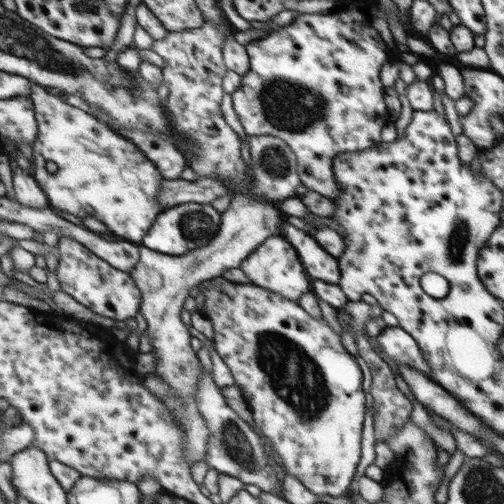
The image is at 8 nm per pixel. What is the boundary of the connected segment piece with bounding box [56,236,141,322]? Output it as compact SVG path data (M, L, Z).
M61 236L57 247L60 258L56 274L63 291L86 308L90 308L92 312L106 316L106 318L123 322L138 314L138 308L141 308L141 290L136 288L135 279L128 271L113 267L111 263L88 250L83 243L76 239Z

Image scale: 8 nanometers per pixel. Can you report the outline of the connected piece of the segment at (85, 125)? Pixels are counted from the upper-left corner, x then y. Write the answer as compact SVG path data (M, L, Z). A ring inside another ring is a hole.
M32 83L30 99L35 106L35 118L39 121L39 137L31 144L33 153L32 175L46 193L52 209L68 212L75 217L96 217L104 223L117 239L140 242L161 213L160 192L164 182L163 175L132 140L115 132L110 125L100 121L89 113L62 102L58 96L52 96L48 90Z

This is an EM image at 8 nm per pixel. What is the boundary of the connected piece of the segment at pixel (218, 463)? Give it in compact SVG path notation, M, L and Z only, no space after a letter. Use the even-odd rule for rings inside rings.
M202 365L197 403L200 414L203 414L208 428L211 430L206 458L206 462L211 468L216 469L218 472L234 475L244 484L254 484L260 490L272 495L277 494L277 488L280 486L282 490L282 483L279 483L281 480L276 474L276 468L270 465L266 456L262 438L254 432L248 423L238 417L238 414L233 409L230 409L224 395L220 393L220 388L214 383L212 376L204 371Z

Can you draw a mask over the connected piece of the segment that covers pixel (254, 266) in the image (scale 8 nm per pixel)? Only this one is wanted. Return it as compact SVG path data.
M282 236L270 237L240 267L252 285L299 302L300 297L309 291L310 280L302 268L303 261L292 260L294 249L286 248L286 260L282 260Z

